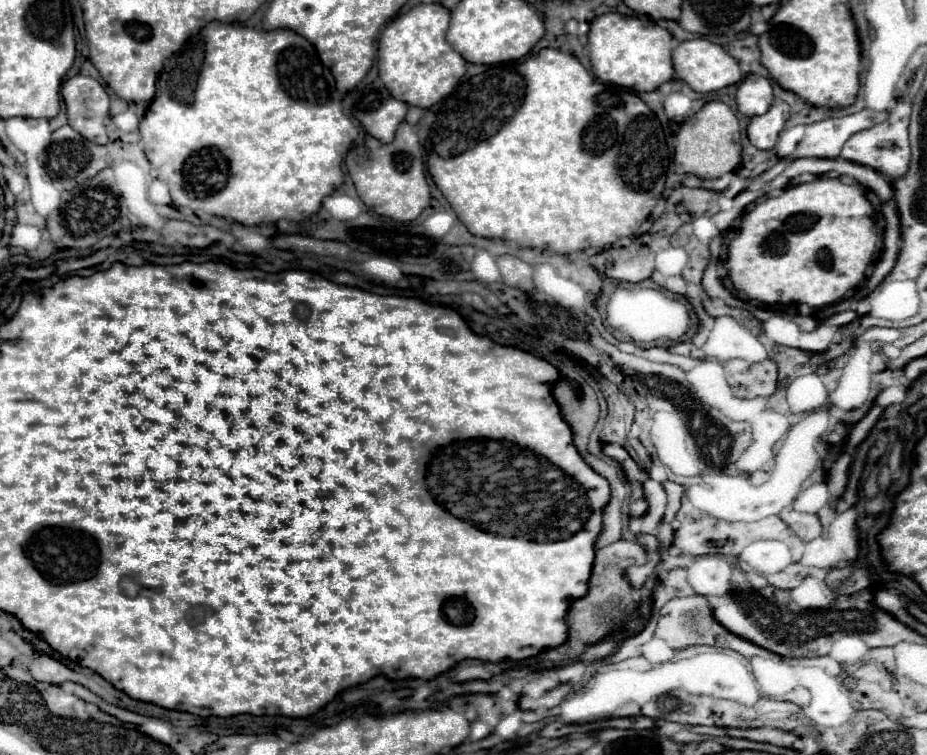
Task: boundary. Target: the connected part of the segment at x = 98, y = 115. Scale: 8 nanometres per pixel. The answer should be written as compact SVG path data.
M71 76L61 86L69 126L95 144L107 144L105 120L109 118L109 96L91 76Z

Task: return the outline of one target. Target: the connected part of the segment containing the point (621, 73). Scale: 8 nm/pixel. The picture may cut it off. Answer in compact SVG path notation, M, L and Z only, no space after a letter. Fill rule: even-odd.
M617 12L601 14L591 22L589 30L589 60L593 74L603 82L631 88L635 92L653 92L669 80L680 80L672 63L673 50L683 41L678 41L651 18L645 16L621 16Z

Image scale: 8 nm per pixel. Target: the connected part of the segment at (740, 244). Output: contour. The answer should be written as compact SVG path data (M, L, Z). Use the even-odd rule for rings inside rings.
M819 178L787 188L781 196L765 198L743 214L737 236L727 244L725 266L729 278L749 300L759 300L765 306L797 302L821 308L833 304L861 284L867 268L873 264L881 246L881 232L875 226L873 214L873 206L859 184L845 184L839 178Z

